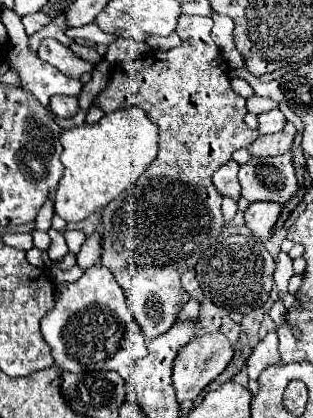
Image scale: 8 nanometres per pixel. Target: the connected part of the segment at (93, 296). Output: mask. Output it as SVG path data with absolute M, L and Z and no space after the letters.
M94 265L70 285L56 287L56 305L42 319L42 337L62 371L124 371L146 355L146 341L128 311L124 291L106 267Z

